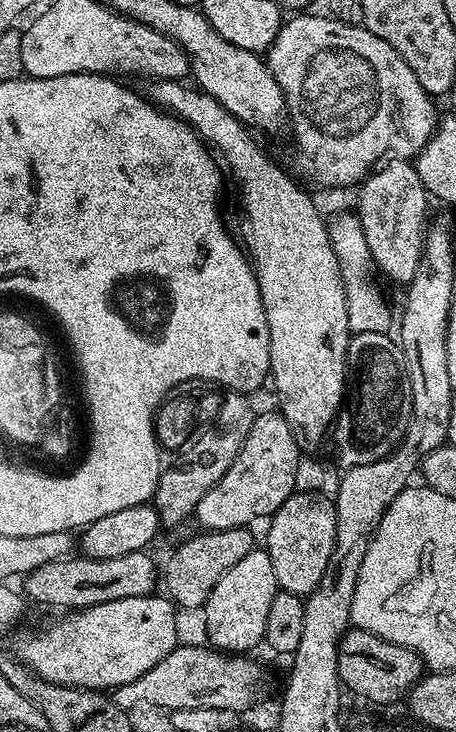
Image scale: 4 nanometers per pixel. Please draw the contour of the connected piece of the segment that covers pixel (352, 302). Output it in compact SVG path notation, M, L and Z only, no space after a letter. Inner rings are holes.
M355 211L340 212L333 220L327 221L330 234L330 246L338 258L338 270L342 270L342 282L346 290L346 314L348 315L348 331L357 332L388 332L394 324L394 314L388 310L384 296L372 285L374 265L370 246L366 246L366 234L362 234L362 222L356 217Z

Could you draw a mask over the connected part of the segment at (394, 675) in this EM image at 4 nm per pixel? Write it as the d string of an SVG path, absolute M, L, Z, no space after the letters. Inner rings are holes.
M352 626L338 646L338 674L341 685L372 704L403 701L408 691L425 675L424 659L417 652L394 642L386 642L366 630Z

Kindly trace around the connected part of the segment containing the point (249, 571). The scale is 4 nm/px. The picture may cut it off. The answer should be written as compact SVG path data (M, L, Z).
M257 546L246 558L230 566L230 570L218 578L218 586L210 590L210 598L202 609L207 643L225 654L248 654L256 643L263 641L270 602L274 602L277 591L270 554Z

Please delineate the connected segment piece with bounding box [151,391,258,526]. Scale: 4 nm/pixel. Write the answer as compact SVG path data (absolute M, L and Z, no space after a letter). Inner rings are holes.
M229 391L221 399L220 412L216 416L215 422L196 439L195 444L188 445L179 453L178 459L181 460L181 464L172 464L169 468L167 465L161 471L160 481L156 484L156 493L151 498L161 525L180 524L187 516L189 519L195 513L198 502L202 502L206 490L213 488L222 478L222 474L226 474L226 470L230 470L230 466L234 466L234 458L238 458L238 450L242 450L242 446L246 442L246 434L250 434L250 426L254 426L254 418L258 414L257 409L252 409L252 404L248 400L251 399L245 393Z

